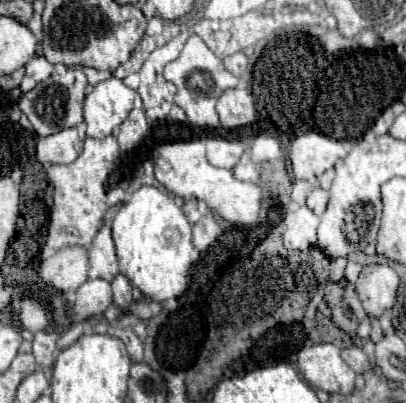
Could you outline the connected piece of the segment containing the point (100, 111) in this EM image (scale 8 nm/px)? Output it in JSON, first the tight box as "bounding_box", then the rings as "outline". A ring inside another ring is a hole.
{"bounding_box":[77,77,135,149],"outline":[[[111,77],[107,81],[101,81],[99,85],[95,85],[85,97],[83,107],[84,121],[77,126],[78,135],[83,140],[83,149],[85,149],[85,139],[87,137],[103,139],[103,137],[115,135],[115,139],[117,139],[118,127],[127,119],[127,115],[131,113],[133,105],[135,105],[135,91],[129,89],[121,79]]]}

